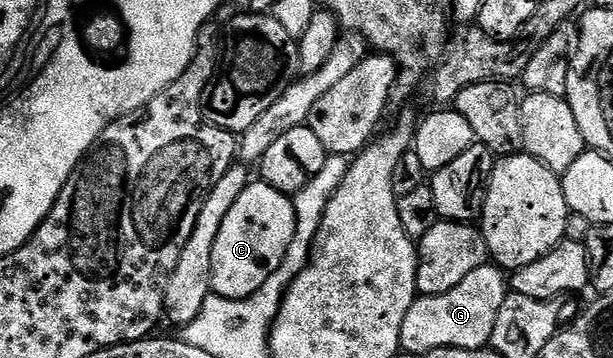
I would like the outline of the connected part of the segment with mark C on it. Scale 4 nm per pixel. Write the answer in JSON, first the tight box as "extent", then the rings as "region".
{"extent":[211,183,295,301],"region":[[[251,183],[229,207],[217,243],[213,243],[211,287],[216,297],[240,301],[253,295],[281,267],[285,251],[295,238],[295,202],[288,194],[262,183]]]}

